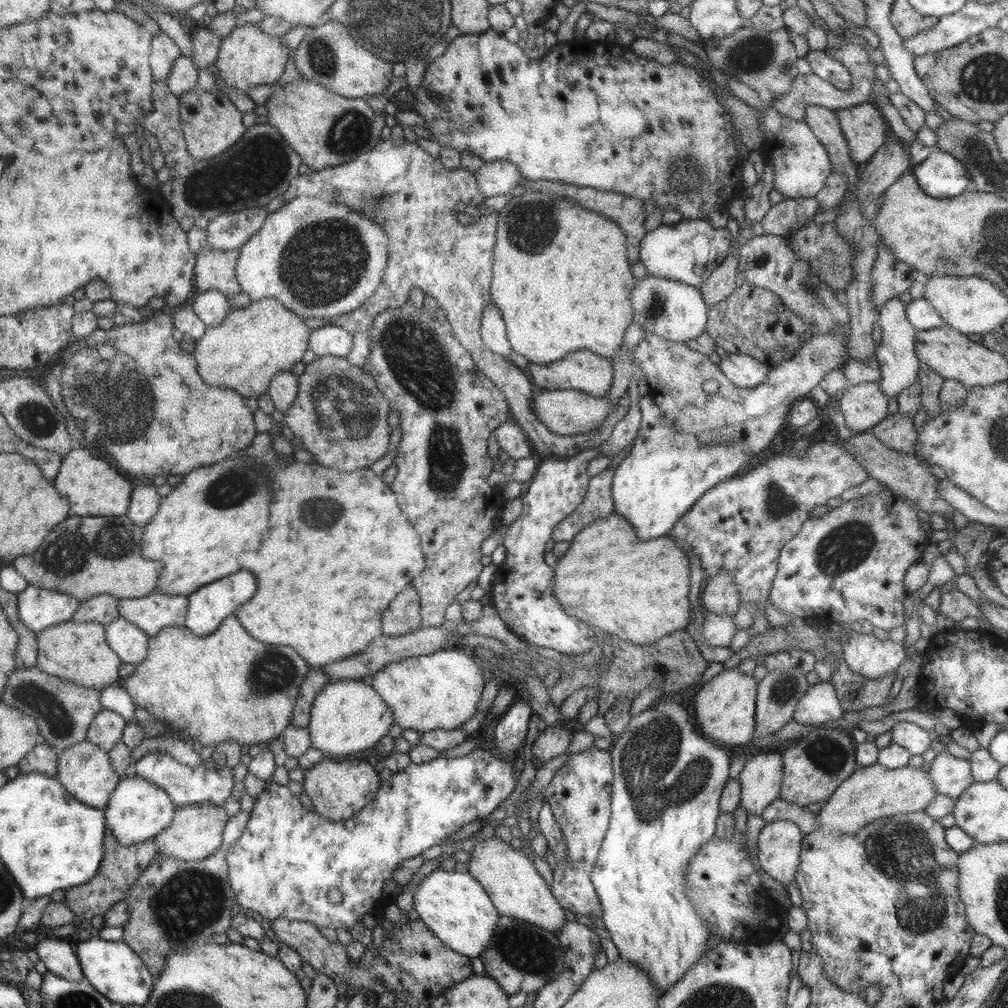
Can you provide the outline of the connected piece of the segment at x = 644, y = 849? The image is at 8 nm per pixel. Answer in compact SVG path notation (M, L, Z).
M671 697L656 700L642 713L631 716L625 731L615 736L612 745L608 749L611 756L616 756L616 784L612 783L612 791L616 792L616 804L611 804L610 828L603 840L602 848L599 852L597 863L591 872L591 880L595 885L595 891L599 895L602 903L603 914L599 919L599 924L605 927L610 933L610 938L614 942L619 952L619 958L630 960L643 968L651 980L655 983L660 993L666 993L673 984L676 984L703 956L707 951L706 942L710 938L711 932L707 927L701 914L696 910L694 903L687 895L685 887L685 869L700 850L702 844L715 838L717 816L719 813L719 801L724 787L729 781L730 764L732 763L733 753L730 748L716 744L697 730L697 726L692 721L692 716L681 701L677 702Z

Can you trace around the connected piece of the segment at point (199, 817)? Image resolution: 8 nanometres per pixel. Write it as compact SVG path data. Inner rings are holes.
M197 803L179 807L175 818L166 831L154 837L158 855L174 856L180 860L198 861L214 855L224 844L224 830L230 820L223 806Z

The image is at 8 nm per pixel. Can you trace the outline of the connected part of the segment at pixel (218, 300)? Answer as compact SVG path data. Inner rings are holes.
M200 291L190 305L207 327L224 323L232 309L228 297L220 291Z

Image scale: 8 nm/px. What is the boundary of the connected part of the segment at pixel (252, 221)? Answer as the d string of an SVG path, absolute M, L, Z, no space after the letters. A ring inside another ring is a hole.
M266 207L220 215L206 226L207 246L222 251L236 251L263 228L267 220Z

